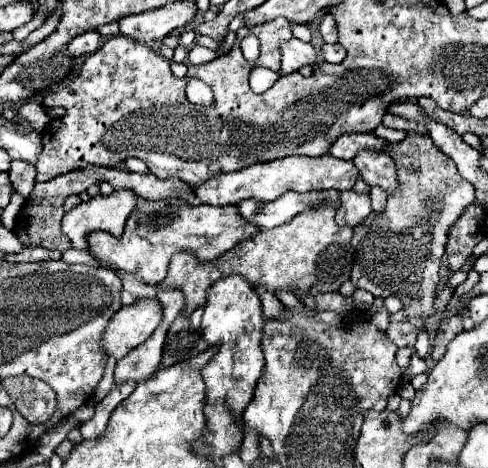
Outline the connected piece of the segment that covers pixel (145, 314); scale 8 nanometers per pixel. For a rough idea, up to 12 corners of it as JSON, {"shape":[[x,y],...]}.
{"shape":[[156,299],[124,305],[104,333],[116,359],[144,343],[162,321]]}

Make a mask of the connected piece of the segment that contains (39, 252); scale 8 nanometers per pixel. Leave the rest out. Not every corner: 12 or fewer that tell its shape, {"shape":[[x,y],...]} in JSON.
{"shape":[[26,247],[24,257],[6,257],[10,263],[60,259],[60,251]]}

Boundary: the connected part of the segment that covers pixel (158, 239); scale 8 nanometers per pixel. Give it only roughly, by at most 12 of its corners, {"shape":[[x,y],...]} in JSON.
{"shape":[[146,201],[88,253],[160,285],[170,257],[212,261],[258,233],[236,207]]}

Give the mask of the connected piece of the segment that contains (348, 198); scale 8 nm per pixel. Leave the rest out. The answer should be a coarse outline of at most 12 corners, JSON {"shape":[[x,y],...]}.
{"shape":[[342,191],[336,221],[356,227],[370,213],[370,195]]}

